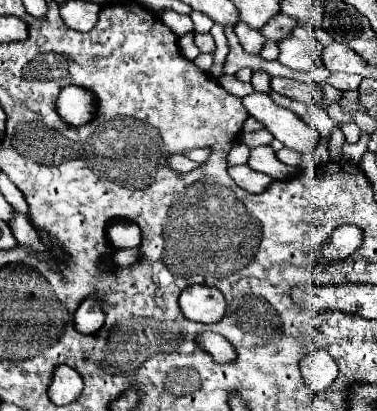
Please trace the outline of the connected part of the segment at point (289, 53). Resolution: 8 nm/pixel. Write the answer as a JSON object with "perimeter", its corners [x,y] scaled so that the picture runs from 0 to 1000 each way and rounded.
{"perimeter":[[[782,66],[772,90],[740,105],[740,139],[735,148],[767,168],[820,173],[830,163],[851,163],[851,129],[857,114],[836,95],[825,66]]]}

